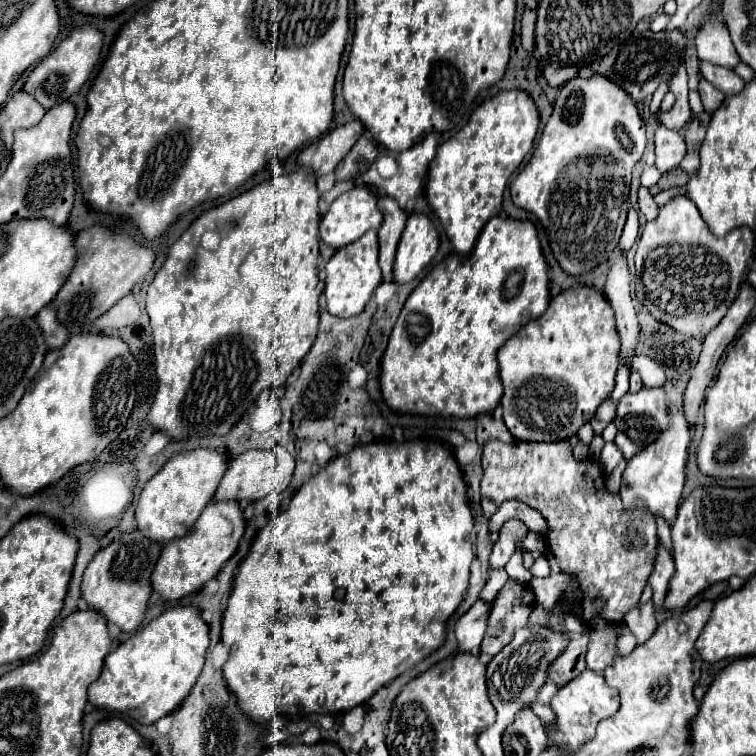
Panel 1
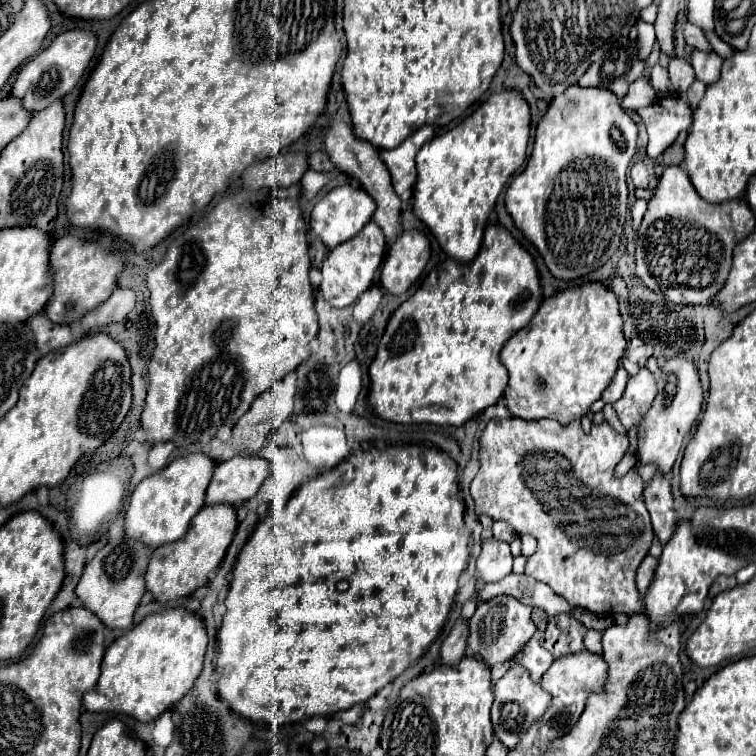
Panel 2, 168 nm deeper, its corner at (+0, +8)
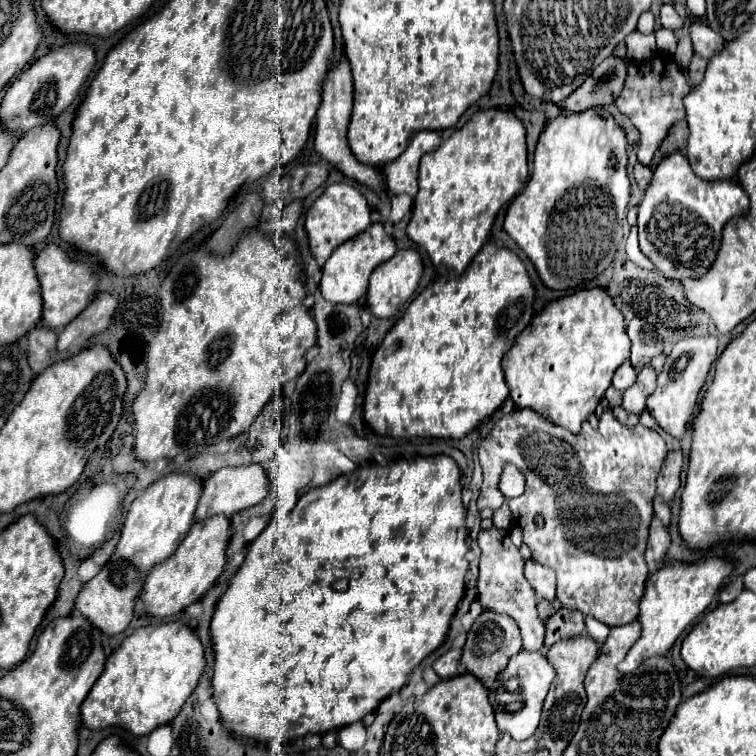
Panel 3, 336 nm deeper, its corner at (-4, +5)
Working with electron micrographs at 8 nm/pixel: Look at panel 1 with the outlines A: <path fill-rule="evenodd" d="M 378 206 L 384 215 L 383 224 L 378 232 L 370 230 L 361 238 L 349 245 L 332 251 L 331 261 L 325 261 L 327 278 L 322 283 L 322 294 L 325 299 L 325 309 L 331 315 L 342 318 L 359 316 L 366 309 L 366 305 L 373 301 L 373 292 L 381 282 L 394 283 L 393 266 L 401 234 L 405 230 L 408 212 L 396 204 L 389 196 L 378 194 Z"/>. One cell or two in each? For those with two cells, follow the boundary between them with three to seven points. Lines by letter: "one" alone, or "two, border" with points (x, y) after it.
A: two, border (378, 232), (377, 262), (382, 280)

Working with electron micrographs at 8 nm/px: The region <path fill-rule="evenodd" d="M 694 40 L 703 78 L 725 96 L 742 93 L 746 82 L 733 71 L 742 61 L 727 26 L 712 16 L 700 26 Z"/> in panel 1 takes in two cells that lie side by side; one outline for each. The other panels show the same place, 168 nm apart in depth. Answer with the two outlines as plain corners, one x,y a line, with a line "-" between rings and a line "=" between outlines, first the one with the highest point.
714,16
705,20
694,39
700,61
735,69
741,63
741,57
733,46
727,26
=
701,61
700,74
725,96
737,95
745,89
746,82
738,77
735,71
717,64

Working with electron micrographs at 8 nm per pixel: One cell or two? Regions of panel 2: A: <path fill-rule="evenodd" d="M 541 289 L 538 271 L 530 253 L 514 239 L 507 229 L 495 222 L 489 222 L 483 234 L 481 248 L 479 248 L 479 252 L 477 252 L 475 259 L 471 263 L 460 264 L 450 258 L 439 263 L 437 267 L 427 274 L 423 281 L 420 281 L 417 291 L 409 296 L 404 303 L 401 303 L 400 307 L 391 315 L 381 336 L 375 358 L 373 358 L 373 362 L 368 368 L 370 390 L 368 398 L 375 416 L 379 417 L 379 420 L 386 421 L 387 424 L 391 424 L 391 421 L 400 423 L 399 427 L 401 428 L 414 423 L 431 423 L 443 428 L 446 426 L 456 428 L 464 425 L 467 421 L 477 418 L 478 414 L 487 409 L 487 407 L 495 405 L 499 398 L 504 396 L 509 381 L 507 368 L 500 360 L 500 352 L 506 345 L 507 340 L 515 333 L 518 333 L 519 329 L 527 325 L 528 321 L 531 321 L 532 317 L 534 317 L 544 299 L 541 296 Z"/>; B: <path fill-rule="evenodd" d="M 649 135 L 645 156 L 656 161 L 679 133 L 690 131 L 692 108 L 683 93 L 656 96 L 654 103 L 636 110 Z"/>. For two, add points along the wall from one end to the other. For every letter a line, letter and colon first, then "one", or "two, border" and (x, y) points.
A: one
B: one

